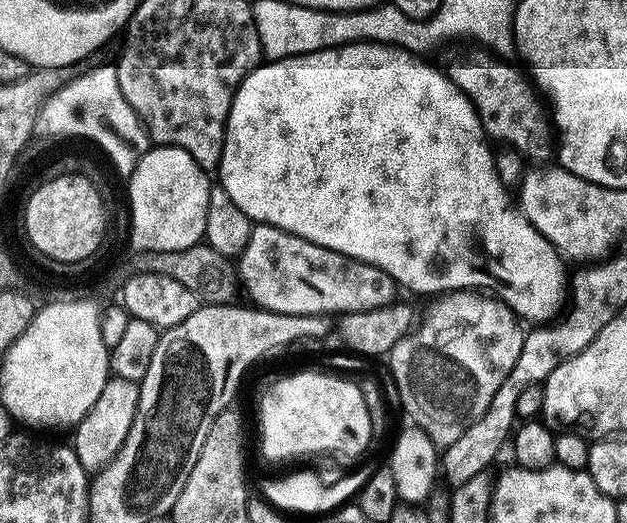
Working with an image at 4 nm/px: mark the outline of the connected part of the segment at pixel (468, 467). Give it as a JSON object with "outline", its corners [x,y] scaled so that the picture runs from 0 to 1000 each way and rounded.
{"outline":[[[909,593],[903,608],[871,621],[848,627],[834,648],[831,677],[825,696],[809,715],[805,728],[794,740],[781,769],[780,782],[756,809],[745,816],[742,828],[722,847],[708,857],[702,876],[705,914],[718,925],[718,933],[729,933],[758,912],[761,904],[778,899],[785,889],[805,839],[813,837],[825,795],[821,790],[825,761],[841,736],[864,732],[876,713],[895,694],[900,685],[930,671],[949,648],[952,637],[963,625],[959,618],[946,618],[936,602],[919,600]]]}

